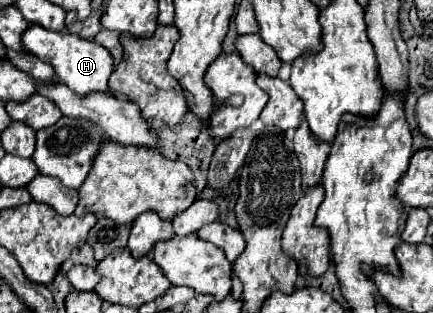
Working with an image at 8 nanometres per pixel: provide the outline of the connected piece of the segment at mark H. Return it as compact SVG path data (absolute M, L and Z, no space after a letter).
M29 24L29 28L21 36L21 42L27 52L35 54L43 62L49 62L53 66L57 78L63 84L67 84L73 92L83 96L89 92L107 92L109 90L107 80L113 72L113 58L103 46L95 44L93 40L77 38L75 34L69 34L67 30L55 32L55 30L45 30L43 26Z

